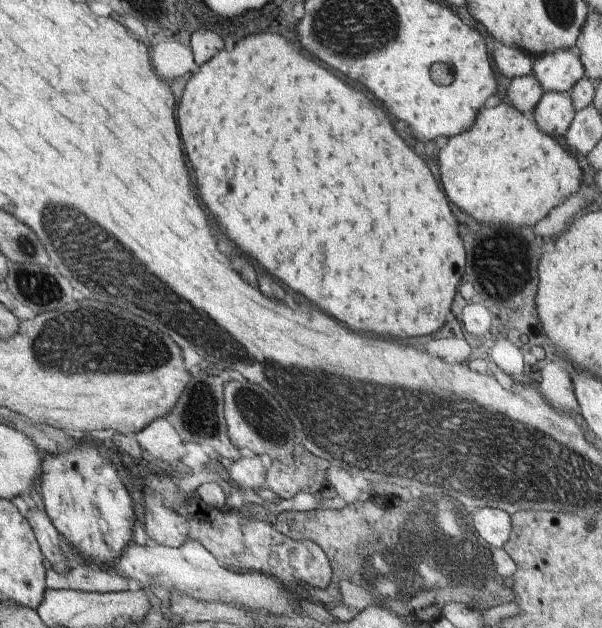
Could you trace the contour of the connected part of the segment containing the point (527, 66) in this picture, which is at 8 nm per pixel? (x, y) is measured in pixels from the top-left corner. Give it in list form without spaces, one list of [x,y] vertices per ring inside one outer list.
[[[500,43],[495,52],[492,52],[492,58],[496,64],[496,70],[510,79],[516,76],[527,76],[533,72],[535,57],[522,48]]]

